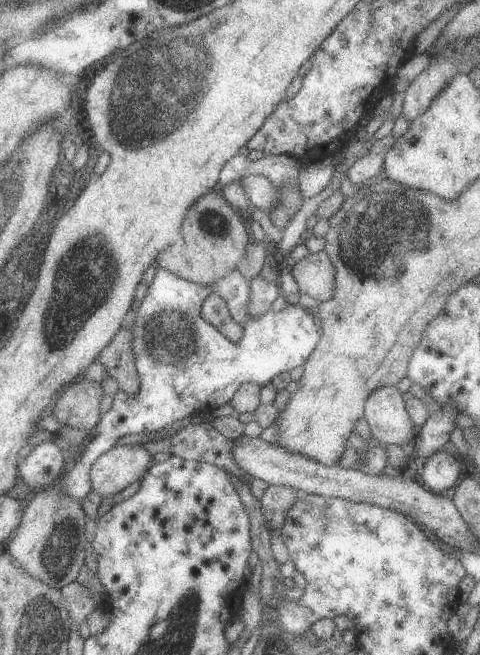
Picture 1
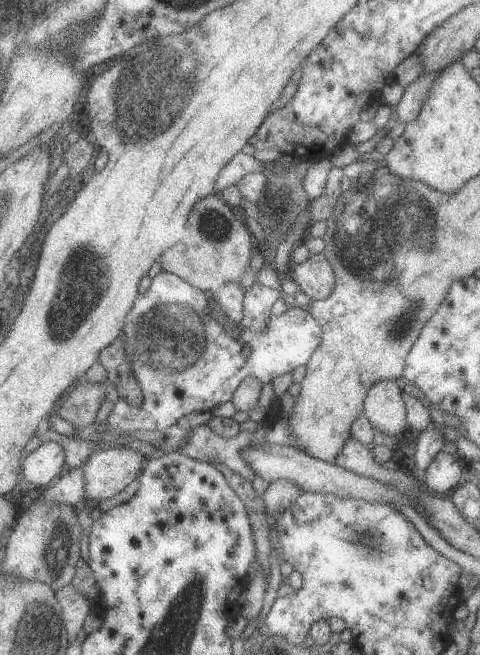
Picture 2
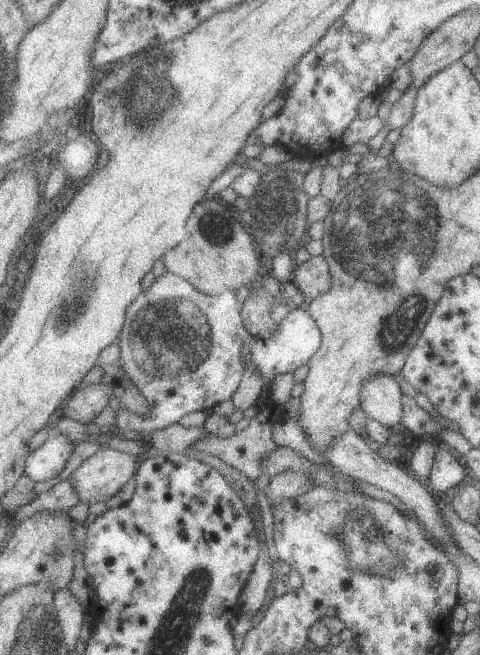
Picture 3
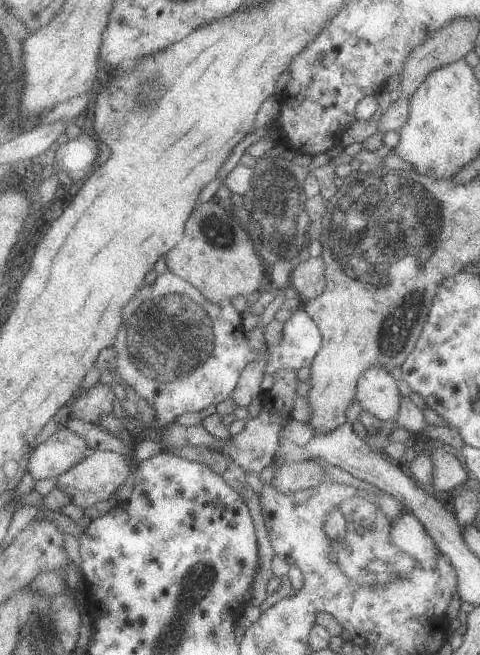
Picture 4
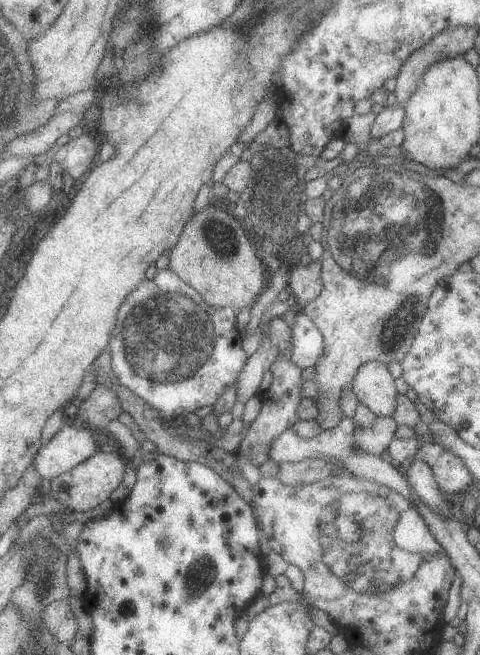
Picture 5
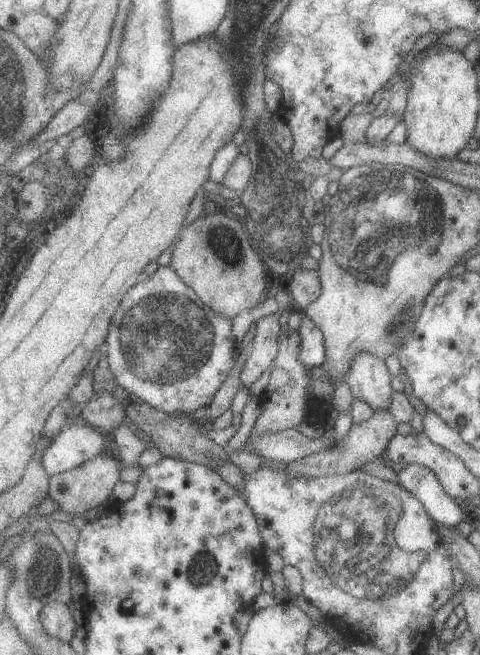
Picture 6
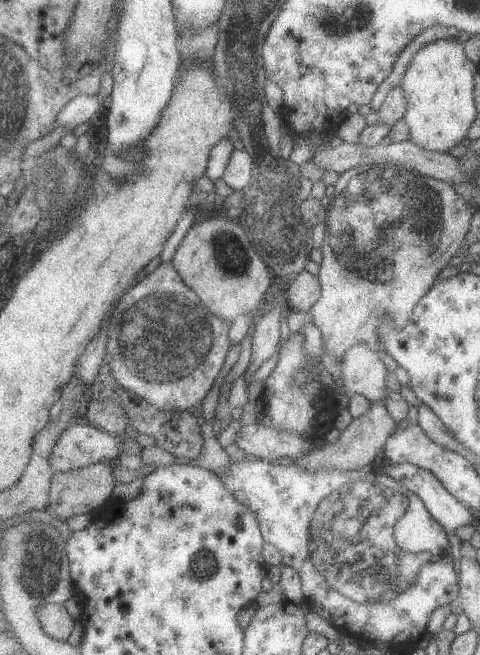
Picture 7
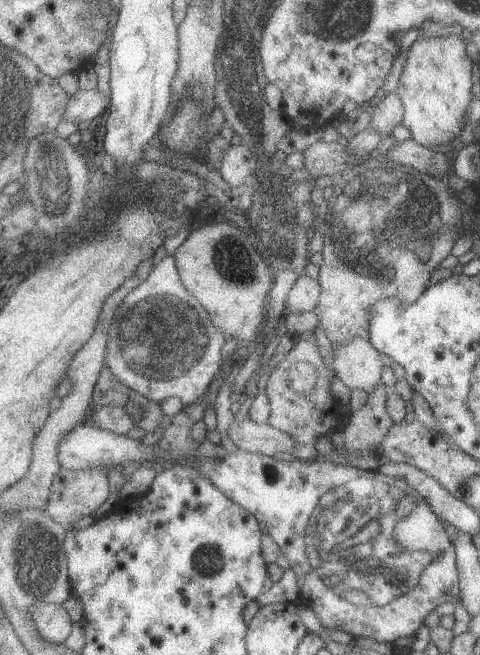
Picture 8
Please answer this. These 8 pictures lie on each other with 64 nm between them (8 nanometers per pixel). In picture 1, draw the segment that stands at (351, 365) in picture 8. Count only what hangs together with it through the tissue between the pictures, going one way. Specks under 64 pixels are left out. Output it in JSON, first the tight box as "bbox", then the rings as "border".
{"bbox":[365,385,416,446],"border":[[[396,385],[383,386],[371,394],[365,419],[376,443],[403,446],[416,441],[416,424],[407,410],[404,394]]]}

